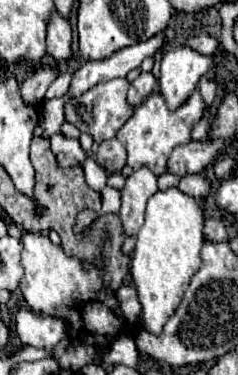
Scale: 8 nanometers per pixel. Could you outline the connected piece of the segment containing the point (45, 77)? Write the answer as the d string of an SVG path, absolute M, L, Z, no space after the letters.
M55 65L37 67L37 71L29 77L25 77L25 81L21 83L21 95L25 97L25 101L29 101L29 105L41 103L47 87L55 81L57 75L59 75L59 71Z

